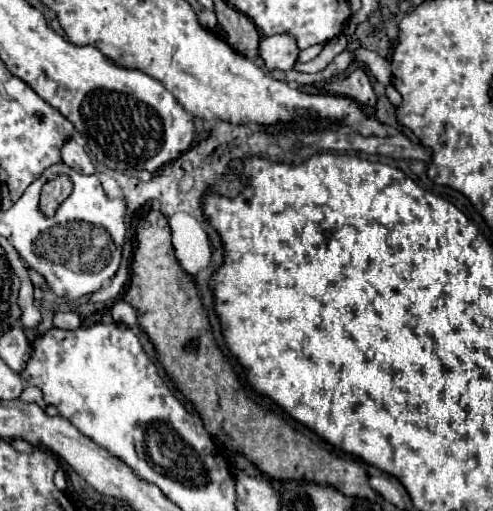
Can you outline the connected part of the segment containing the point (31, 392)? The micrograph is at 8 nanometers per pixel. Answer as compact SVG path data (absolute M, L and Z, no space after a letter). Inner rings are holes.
M29 385L29 387L21 393L21 399L23 399L23 401L37 403L41 409L45 409L45 407L47 407L47 405L45 405L45 401L43 401L43 391L41 391L39 387L33 387L33 385Z

